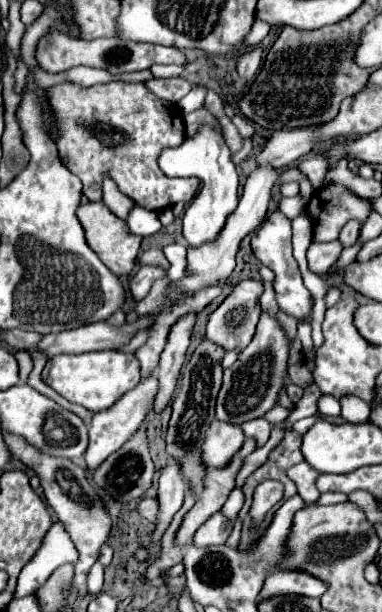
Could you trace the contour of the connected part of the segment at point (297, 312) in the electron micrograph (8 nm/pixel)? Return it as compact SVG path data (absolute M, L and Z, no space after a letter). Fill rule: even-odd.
M274 212L272 216L268 216L266 224L256 232L256 236L252 238L252 252L254 256L268 266L270 270L274 270L276 280L274 280L274 290L276 290L276 300L282 312L286 312L288 316L296 318L298 322L308 320L312 316L312 296L308 292L308 288L302 282L298 264L292 256L292 230L290 230L290 220L282 214L282 212Z

